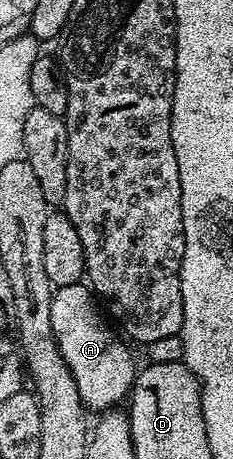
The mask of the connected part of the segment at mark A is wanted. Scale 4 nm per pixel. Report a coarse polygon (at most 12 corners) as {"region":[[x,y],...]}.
{"region":[[86,284],[52,292],[61,359],[91,411],[114,410],[137,372]]}

